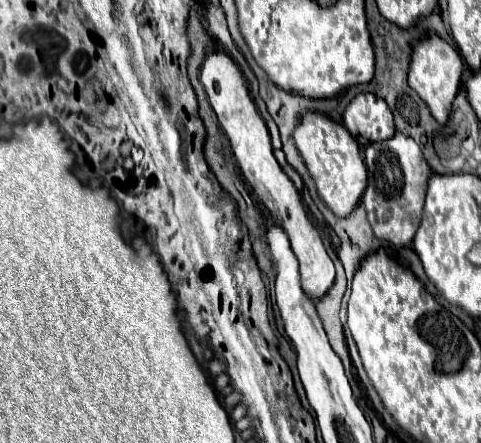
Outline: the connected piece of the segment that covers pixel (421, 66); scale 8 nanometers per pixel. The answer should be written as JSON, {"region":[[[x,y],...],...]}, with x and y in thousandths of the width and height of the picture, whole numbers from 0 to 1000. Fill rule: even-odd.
{"region":[[[894,79],[886,88],[865,93],[865,102],[857,102],[848,187],[869,210],[869,219],[894,242],[906,273],[919,278],[919,282],[927,282],[940,228],[944,228],[948,210],[952,210],[960,156],[965,156],[965,138],[960,138],[956,120],[936,97],[915,88],[911,79]]]}

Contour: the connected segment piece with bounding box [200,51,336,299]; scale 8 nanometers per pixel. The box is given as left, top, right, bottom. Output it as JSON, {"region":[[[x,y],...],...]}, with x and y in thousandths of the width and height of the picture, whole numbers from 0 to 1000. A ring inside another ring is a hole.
{"region":[[[445,115],[428,124],[428,138],[420,147],[420,165],[416,165],[416,183],[428,201],[428,214],[437,223],[437,237],[453,264],[457,287],[466,291],[466,300],[478,314],[478,332],[491,350],[491,363],[511,400],[511,409],[524,418],[528,436],[536,440],[536,449],[557,467],[561,485],[570,490],[570,499],[578,508],[590,512],[590,521],[603,535],[611,576],[624,594],[624,625],[628,625],[628,643],[632,657],[657,675],[682,661],[682,652],[694,639],[694,594],[682,580],[674,549],[665,540],[665,526],[644,508],[640,485],[628,467],[624,440],[615,431],[615,422],[607,418],[607,409],[595,400],[595,391],[582,381],[570,345],[565,345],[565,327],[561,327],[561,300],[516,210],[507,169],[499,165],[499,156],[491,151],[491,142],[462,115]]]}

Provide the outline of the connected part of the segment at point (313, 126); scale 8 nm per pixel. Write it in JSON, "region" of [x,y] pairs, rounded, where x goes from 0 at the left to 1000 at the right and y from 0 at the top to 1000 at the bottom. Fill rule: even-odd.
{"region":[[[636,255],[611,291],[611,323],[657,413],[665,449],[699,490],[723,490],[761,427],[761,372],[740,314],[707,278],[682,269],[678,260]]]}

